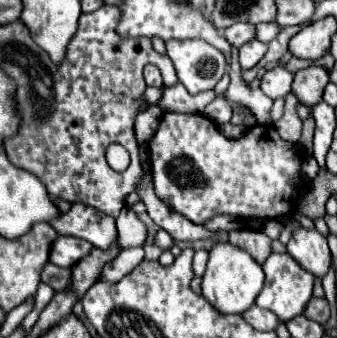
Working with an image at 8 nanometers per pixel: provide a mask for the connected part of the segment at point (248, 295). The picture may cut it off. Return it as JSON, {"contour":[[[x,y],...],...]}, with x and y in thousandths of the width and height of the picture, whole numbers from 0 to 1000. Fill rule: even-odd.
{"contour":[[[647,713],[617,749],[617,790],[599,825],[599,873],[653,920],[653,926],[718,926],[754,902],[760,873],[783,843],[777,784],[760,778],[724,737],[682,725],[677,713]]]}

